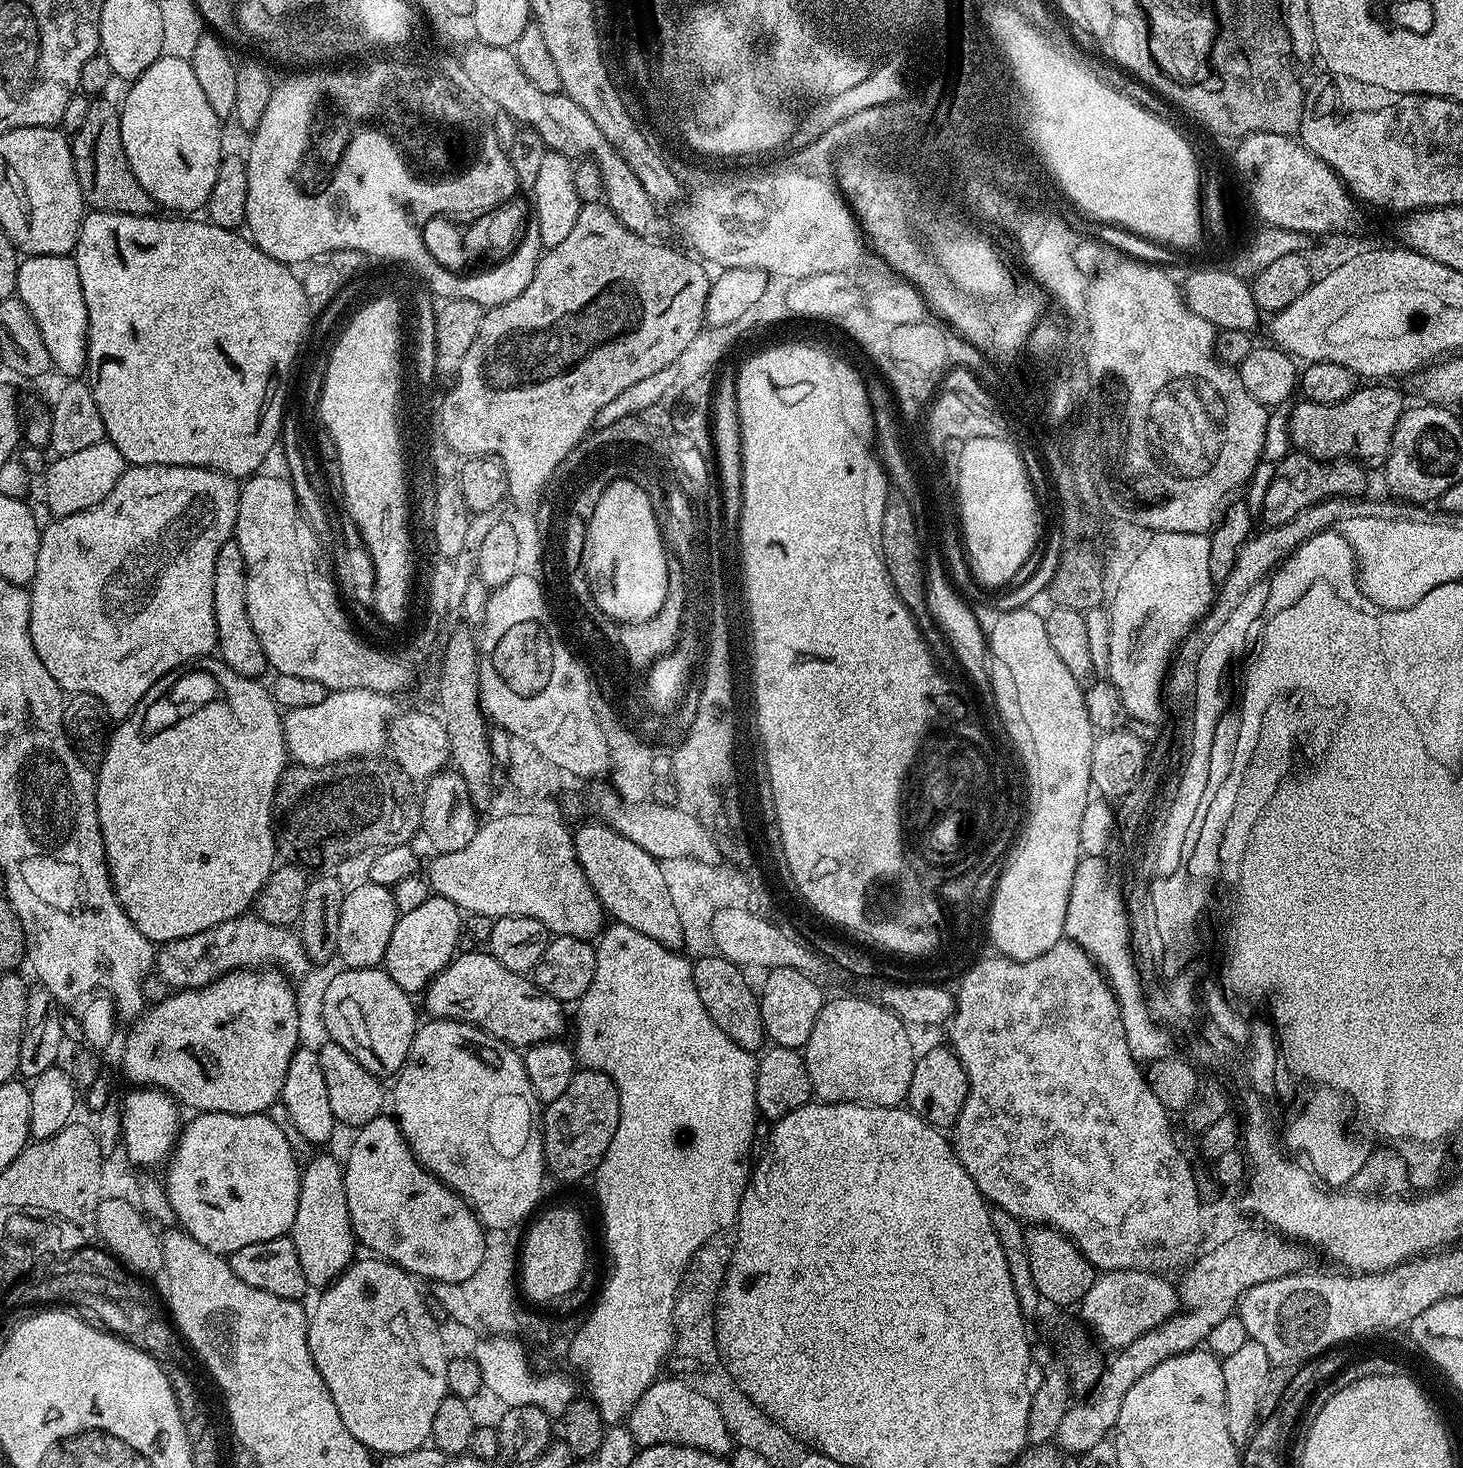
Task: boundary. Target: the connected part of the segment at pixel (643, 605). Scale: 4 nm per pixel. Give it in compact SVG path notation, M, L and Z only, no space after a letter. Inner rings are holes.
M615 479L605 486L588 522L583 565L590 570L590 583L592 588L596 588L596 600L600 600L600 604L604 604L612 616L636 620L636 616L652 616L652 612L659 608L660 596L664 596L664 556L660 556L660 534L650 500L635 482Z

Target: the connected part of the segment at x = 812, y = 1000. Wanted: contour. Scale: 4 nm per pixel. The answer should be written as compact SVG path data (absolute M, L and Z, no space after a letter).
M773 968L759 985L758 997L765 1037L777 1048L803 1049L826 1003L826 997L808 982L807 974L797 968Z

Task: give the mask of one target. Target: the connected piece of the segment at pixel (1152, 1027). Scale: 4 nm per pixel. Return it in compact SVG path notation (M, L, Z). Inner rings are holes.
M1084 856L1078 862L1074 870L1074 882L1070 886L1070 902L1066 906L1064 933L1067 939L1088 952L1107 977L1119 1002L1131 1056L1139 1064L1149 1064L1158 1059L1160 1054L1168 1052L1169 1047L1166 1036L1146 1003L1145 988L1136 982L1128 956L1127 932L1124 912L1120 912L1120 896L1116 896L1116 888L1112 888L1112 884L1108 884L1108 876L1104 876L1104 863L1099 856Z

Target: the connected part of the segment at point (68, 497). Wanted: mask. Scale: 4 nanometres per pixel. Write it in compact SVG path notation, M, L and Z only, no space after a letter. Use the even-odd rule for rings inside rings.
M107 440L96 443L89 449L78 450L75 454L59 456L47 465L46 473L43 475L43 501L57 519L90 509L110 494L124 473L125 467L124 455Z

